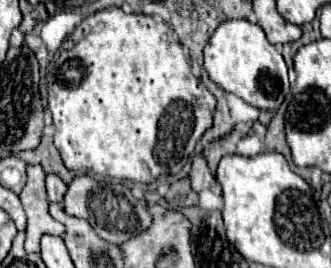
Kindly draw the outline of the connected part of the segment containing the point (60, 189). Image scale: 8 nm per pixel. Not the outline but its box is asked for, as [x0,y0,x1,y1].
[46,173,66,203]

